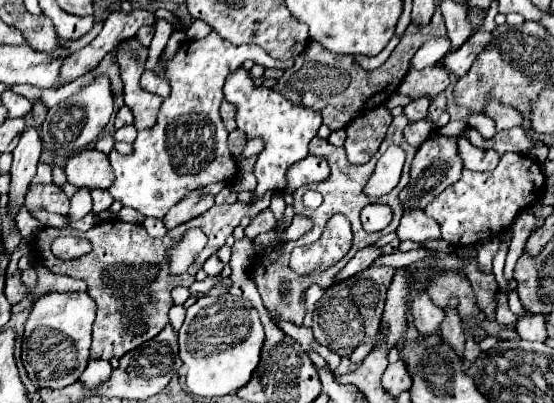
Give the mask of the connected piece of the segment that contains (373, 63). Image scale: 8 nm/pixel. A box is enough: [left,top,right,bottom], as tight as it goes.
[355,37,400,69]

